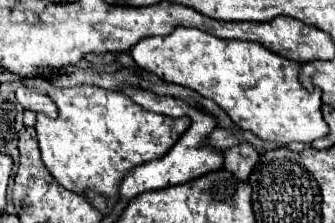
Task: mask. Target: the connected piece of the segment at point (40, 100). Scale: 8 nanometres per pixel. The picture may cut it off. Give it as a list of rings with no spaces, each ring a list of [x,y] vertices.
[[[18,87],[16,99],[18,99],[18,103],[20,103],[24,109],[32,109],[32,111],[36,111],[36,113],[42,111],[42,113],[46,113],[46,115],[52,117],[52,119],[56,119],[56,115],[58,115],[54,101],[48,99],[48,95],[42,95],[42,93],[38,93],[38,91],[30,89],[30,87]]]

